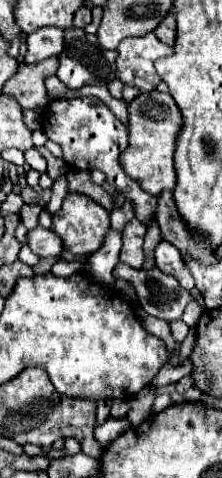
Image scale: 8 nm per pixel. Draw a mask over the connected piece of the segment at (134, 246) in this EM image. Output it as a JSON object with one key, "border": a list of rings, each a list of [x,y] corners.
{"border":[[[136,218],[130,220],[122,232],[122,248],[120,248],[120,262],[140,270],[142,262],[144,262],[144,254],[142,254],[142,242],[144,242],[144,234],[146,228],[142,226],[142,222],[138,222]]]}

